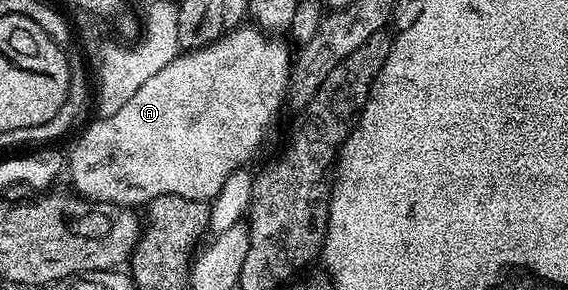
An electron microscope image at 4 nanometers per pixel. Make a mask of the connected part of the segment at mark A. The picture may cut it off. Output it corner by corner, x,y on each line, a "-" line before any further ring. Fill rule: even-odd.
233,26
228,29
218,40
215,40
203,46
192,50
185,50
178,54
159,74
151,74
139,90
135,90
135,95
128,100
120,110
115,110
115,114
102,116
94,119
94,124
82,134
77,140
77,145
73,148
73,157
67,160
67,177
73,185
72,191
78,196
85,196
89,200
98,200
108,204
120,204
123,208
132,206
148,205
149,201
166,196
167,194
179,194
183,198
192,200
212,201
214,196
219,194
225,179
235,171
244,169
245,164
257,152
257,147
265,140
265,135
269,132
269,127
277,120
277,111
281,104
286,103
287,93
289,91
289,73
291,71
291,52
289,56
290,45
281,40
276,40
276,35
266,34
260,27
243,28
245,26

